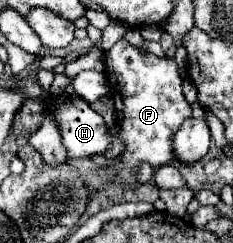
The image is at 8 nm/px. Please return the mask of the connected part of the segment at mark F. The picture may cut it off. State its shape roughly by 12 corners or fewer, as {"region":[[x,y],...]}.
{"region":[[122,39],[104,55],[120,139],[110,169],[176,161],[172,139],[190,117],[172,57]]}

